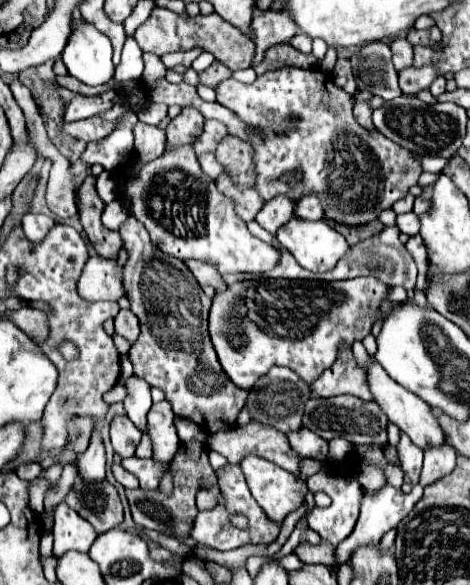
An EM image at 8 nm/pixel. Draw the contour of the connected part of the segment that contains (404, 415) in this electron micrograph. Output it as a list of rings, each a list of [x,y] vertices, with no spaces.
[[[369,356],[369,364],[365,368],[365,374],[367,374],[367,384],[369,384],[369,390],[373,394],[373,400],[385,412],[385,416],[389,418],[389,422],[393,422],[395,426],[399,426],[405,434],[409,434],[409,438],[413,440],[413,444],[417,444],[419,448],[425,448],[425,446],[439,446],[439,444],[445,442],[443,430],[439,428],[439,424],[437,424],[437,420],[433,416],[431,406],[425,404],[413,392],[409,392],[403,386],[395,384],[395,380],[391,380],[387,376],[387,372],[381,368],[381,364],[377,364],[377,360],[373,356]]]

